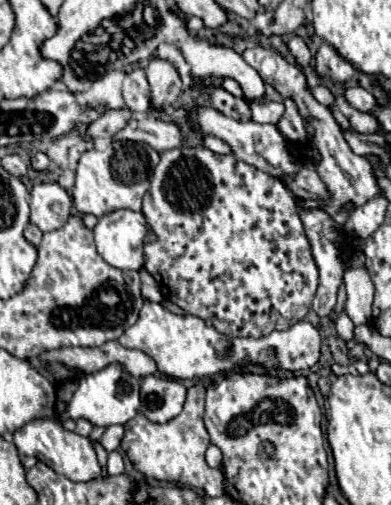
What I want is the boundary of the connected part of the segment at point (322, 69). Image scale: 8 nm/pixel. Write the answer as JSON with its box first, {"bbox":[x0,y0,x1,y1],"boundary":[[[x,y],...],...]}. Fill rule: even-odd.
{"bbox":[315,43,355,83],"boundary":[[[323,43],[315,55],[315,71],[323,79],[331,79],[335,83],[347,83],[353,77],[355,67],[349,67],[349,63],[345,63],[337,55],[337,51],[329,47],[329,43]]]}

